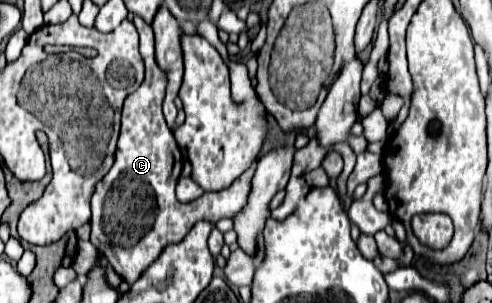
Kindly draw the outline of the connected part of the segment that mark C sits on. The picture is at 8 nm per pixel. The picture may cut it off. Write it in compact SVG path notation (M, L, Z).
M134 16L134 26L140 34L140 54L146 64L146 78L140 88L124 100L116 162L96 184L90 220L90 242L96 244L98 252L106 256L108 264L128 284L134 284L140 278L144 268L148 268L160 256L168 242L180 242L198 220L218 222L220 218L234 218L240 214L248 204L254 178L254 168L250 168L246 174L242 174L242 178L238 178L238 182L222 192L205 192L204 196L188 204L182 204L176 198L176 182L182 172L182 152L162 116L168 78L154 58L152 26L140 16Z

